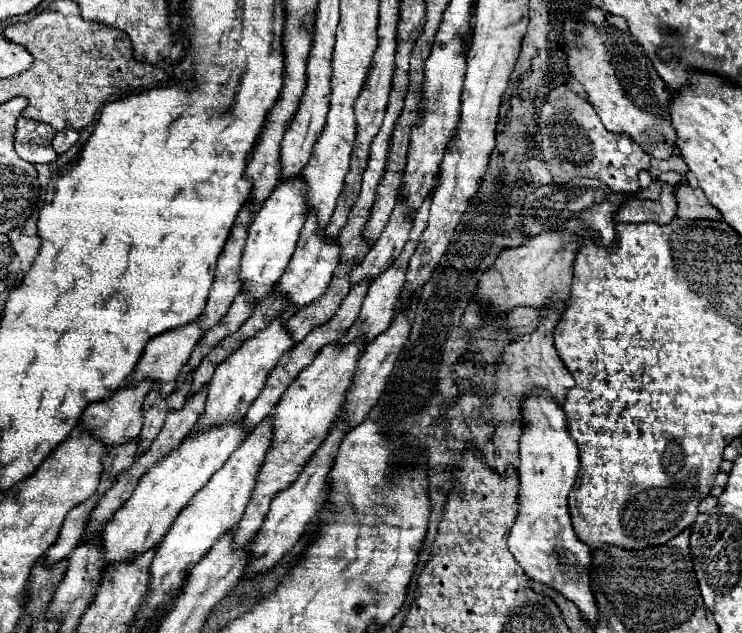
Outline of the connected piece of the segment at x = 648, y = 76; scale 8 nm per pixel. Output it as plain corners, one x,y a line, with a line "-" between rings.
606,11
604,23
586,23
584,17
578,17
576,23
564,23
564,39
568,45
570,73
582,83
604,127
612,133
626,133
654,159
670,159
674,155
674,147
678,145
676,131
668,119
668,103
672,99
672,91
664,85
664,81
660,81
660,75
652,67
652,61
644,53
642,45
632,37
626,21

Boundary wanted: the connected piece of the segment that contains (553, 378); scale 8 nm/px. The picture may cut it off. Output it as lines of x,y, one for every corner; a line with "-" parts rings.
556,303
554,307
544,307
542,311
546,315
546,321
542,321
534,333
524,335
518,341
510,343
506,347
504,361
496,367
496,395
490,403
490,411
496,421
496,433
492,443
494,443
494,455
496,455
496,471
500,475
504,475
508,467
518,469
518,439
524,429
524,417
522,417
524,397
528,397
532,389
542,389
550,393
550,397
556,403
564,403
566,391
574,387
574,379
568,373
568,369
564,369
564,363
560,361
552,341
554,327
564,311
564,305

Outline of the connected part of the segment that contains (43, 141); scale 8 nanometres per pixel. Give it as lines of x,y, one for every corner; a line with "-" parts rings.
20,117
14,135
14,147
24,161
34,165
56,161
58,155
52,149
52,139
54,129
50,125
42,125
38,121
28,121

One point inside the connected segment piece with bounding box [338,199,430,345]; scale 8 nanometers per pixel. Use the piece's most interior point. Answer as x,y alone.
379,306

